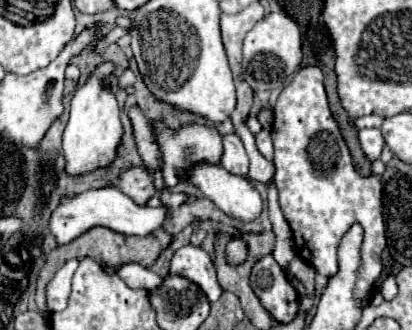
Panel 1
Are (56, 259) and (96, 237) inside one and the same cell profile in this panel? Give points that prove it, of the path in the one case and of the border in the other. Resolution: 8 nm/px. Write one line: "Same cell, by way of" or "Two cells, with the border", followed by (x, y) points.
Same cell, by way of (76, 244)

